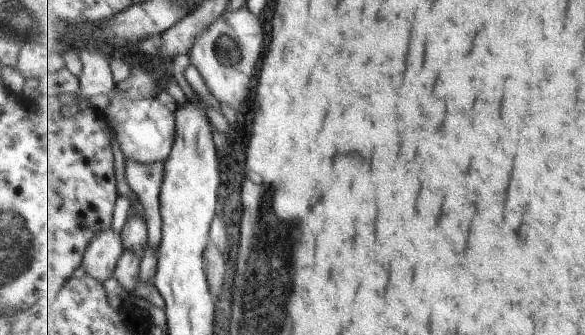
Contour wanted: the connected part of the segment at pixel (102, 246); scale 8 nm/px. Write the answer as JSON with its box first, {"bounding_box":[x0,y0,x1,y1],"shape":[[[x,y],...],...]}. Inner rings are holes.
{"bounding_box":[85,229,126,281],"shape":[[[114,229],[105,231],[93,241],[85,255],[86,269],[100,281],[108,281],[115,277],[126,250],[122,233],[118,235]]]}

